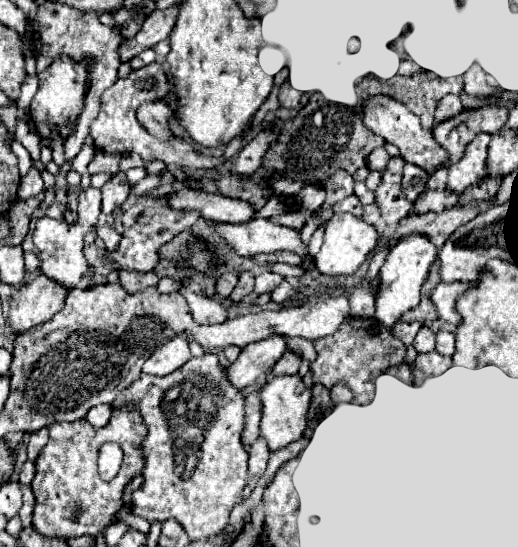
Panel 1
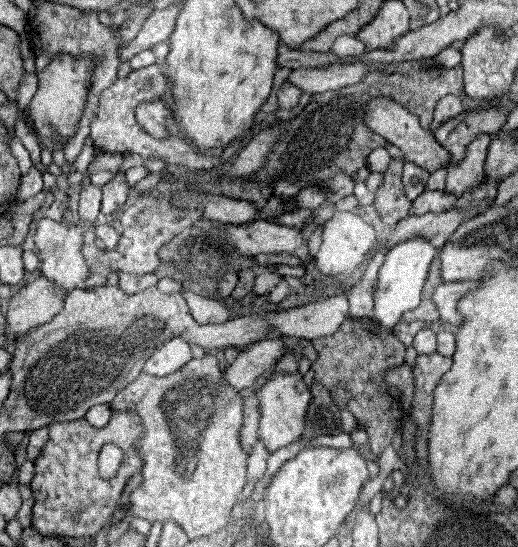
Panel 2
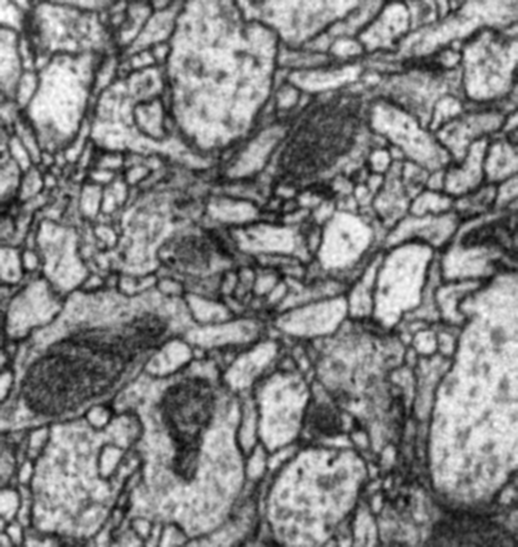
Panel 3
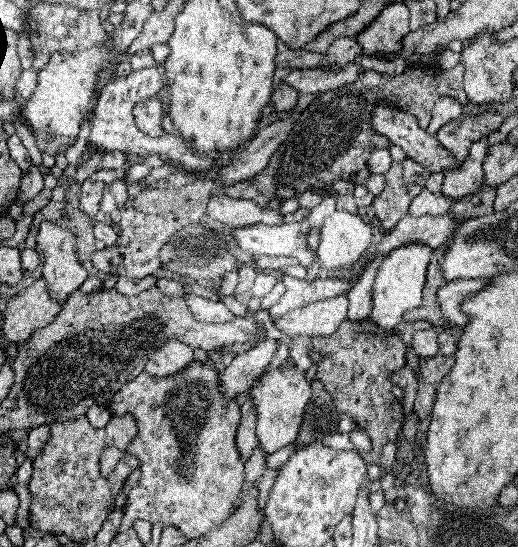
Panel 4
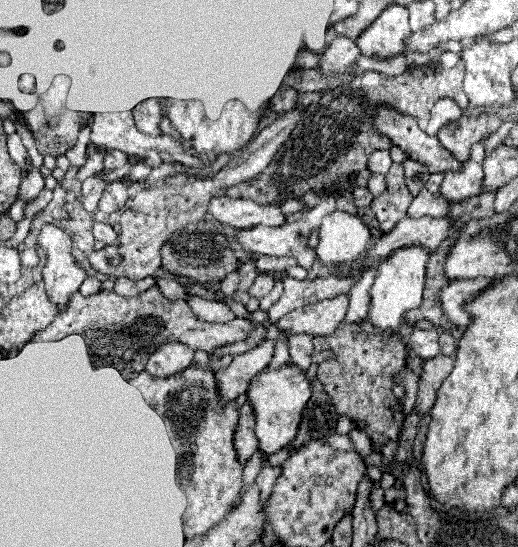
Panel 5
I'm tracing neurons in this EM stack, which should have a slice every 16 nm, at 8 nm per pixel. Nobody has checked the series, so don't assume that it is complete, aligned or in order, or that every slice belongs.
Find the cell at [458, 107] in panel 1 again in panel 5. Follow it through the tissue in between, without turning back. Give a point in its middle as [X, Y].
[444, 112]

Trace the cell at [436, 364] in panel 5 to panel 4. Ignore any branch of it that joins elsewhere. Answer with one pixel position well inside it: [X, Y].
[432, 371]

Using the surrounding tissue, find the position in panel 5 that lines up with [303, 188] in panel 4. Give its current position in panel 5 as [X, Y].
[303, 188]

